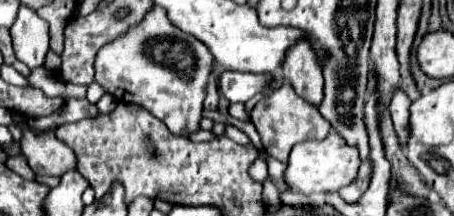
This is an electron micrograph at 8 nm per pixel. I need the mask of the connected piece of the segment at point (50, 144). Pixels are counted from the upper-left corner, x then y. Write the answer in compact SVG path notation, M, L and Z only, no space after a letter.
M22 129L22 133L22 155L28 159L28 165L36 175L62 177L66 171L76 169L74 151L66 147L66 143L56 139L52 131L44 135L34 135L32 131Z

